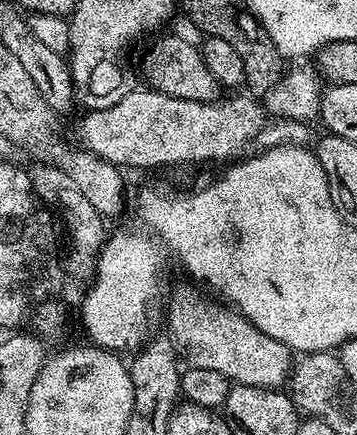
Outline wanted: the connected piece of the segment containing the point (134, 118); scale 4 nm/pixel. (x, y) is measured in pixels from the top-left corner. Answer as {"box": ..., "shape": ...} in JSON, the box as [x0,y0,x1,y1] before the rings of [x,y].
{"box":[76,86,310,168],"shape":[[[146,86],[117,97],[105,108],[91,109],[76,126],[83,149],[119,168],[156,168],[224,160],[256,142],[259,149],[282,145],[307,145],[310,132],[304,122],[271,119],[251,95],[225,97],[221,102],[182,100]]]}

